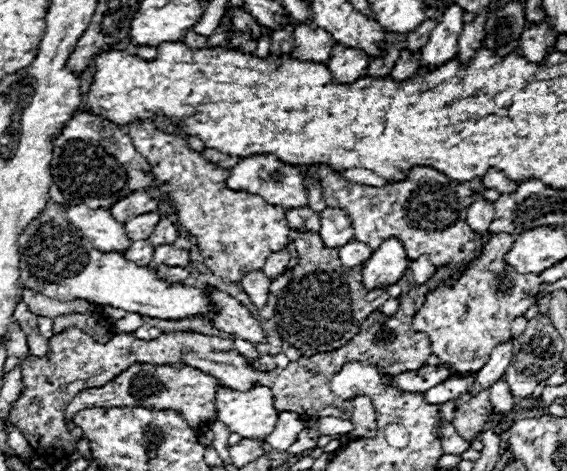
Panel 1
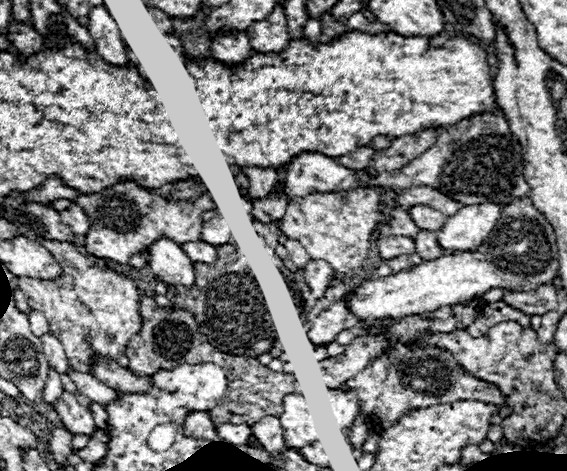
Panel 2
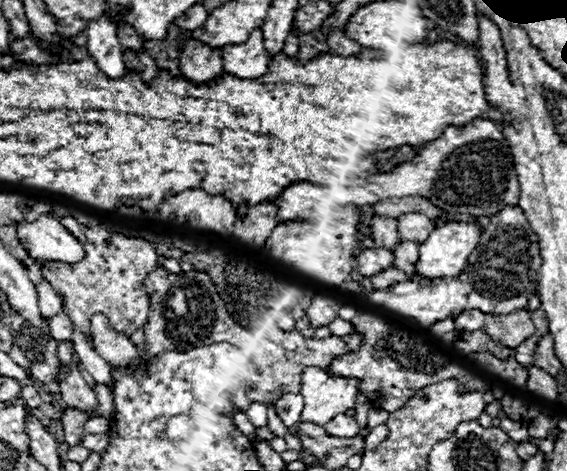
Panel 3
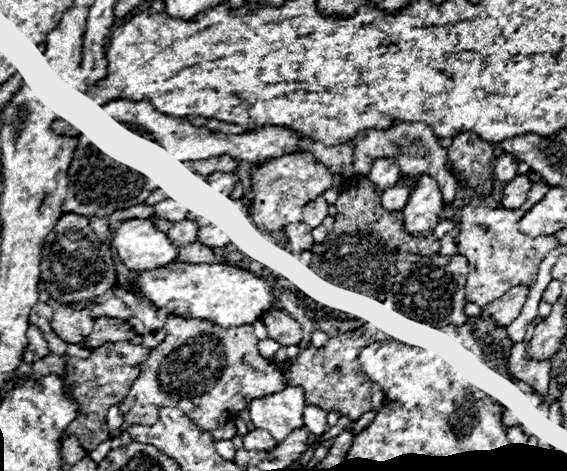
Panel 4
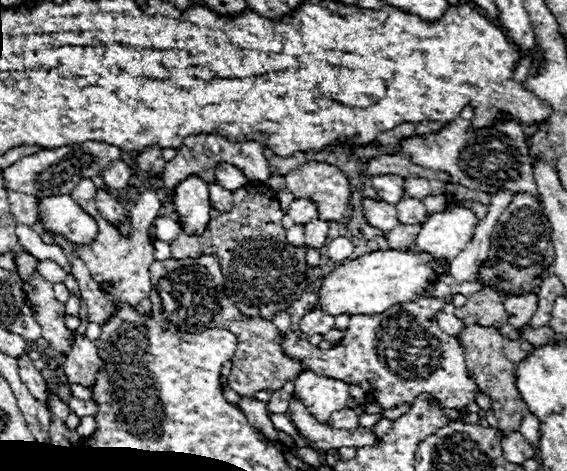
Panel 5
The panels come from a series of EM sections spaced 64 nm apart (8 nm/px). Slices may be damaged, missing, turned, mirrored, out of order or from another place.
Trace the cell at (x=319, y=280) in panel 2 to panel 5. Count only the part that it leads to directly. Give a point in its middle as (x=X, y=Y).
(x=316, y=232)

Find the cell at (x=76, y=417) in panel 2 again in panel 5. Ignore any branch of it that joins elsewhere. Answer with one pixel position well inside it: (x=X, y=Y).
(x=48, y=311)

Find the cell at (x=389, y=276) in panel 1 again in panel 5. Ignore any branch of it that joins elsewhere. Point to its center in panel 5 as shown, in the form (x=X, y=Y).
(x=192, y=197)

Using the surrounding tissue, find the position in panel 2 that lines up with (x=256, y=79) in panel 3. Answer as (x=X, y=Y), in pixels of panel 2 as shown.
(x=278, y=53)

